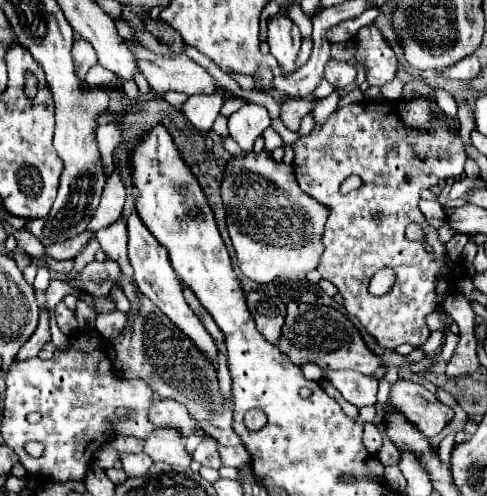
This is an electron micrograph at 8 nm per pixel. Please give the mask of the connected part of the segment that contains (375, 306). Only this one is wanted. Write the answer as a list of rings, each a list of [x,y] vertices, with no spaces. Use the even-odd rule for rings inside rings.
[[[423,96],[411,100],[379,100],[379,102],[363,100],[363,104],[351,104],[339,108],[335,114],[329,116],[325,126],[313,128],[305,138],[293,144],[295,148],[293,168],[299,188],[307,192],[307,196],[329,208],[325,232],[321,238],[323,254],[319,258],[317,270],[321,278],[335,284],[335,288],[343,296],[345,310],[357,316],[363,328],[369,334],[373,334],[379,346],[383,348],[393,350],[405,342],[411,346],[423,346],[431,336],[425,318],[427,314],[437,310],[437,306],[445,298],[445,294],[437,292],[439,274],[443,274],[447,284],[455,284],[459,278],[465,276],[463,258],[447,258],[447,248],[439,240],[437,230],[427,222],[427,218],[419,210],[419,200],[423,190],[437,186],[439,180],[457,178],[463,172],[467,152],[461,136],[453,132],[453,124],[455,120],[451,116],[435,114],[433,102]],[[353,174],[361,176],[365,186],[355,192],[341,194],[339,192],[341,182]],[[377,212],[383,212],[381,220],[373,220]],[[411,222],[423,226],[425,242],[411,242],[405,238],[405,228]],[[379,268],[393,268],[397,274],[397,282],[393,290],[387,292],[385,296],[373,296],[369,292],[369,280]]]

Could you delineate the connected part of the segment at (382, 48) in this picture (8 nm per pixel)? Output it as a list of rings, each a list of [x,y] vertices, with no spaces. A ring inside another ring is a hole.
[[[375,26],[361,28],[355,34],[353,42],[357,44],[355,62],[365,68],[367,84],[385,86],[395,78],[399,62],[393,48],[385,40],[385,36],[379,32],[379,28]]]

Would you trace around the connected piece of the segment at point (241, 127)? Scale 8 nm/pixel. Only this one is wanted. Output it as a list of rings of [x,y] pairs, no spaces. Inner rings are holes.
[[[251,102],[241,106],[237,112],[233,112],[227,120],[229,120],[229,136],[245,152],[253,150],[253,144],[255,144],[257,136],[263,134],[271,124],[271,118],[269,118],[267,110],[263,106],[251,104]]]

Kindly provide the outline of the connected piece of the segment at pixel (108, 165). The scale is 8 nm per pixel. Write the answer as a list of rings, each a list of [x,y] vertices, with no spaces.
[[[115,122],[110,125],[100,125],[97,128],[96,138],[101,154],[101,161],[105,168],[105,175],[111,176],[113,172],[113,152],[121,141],[121,130]]]

